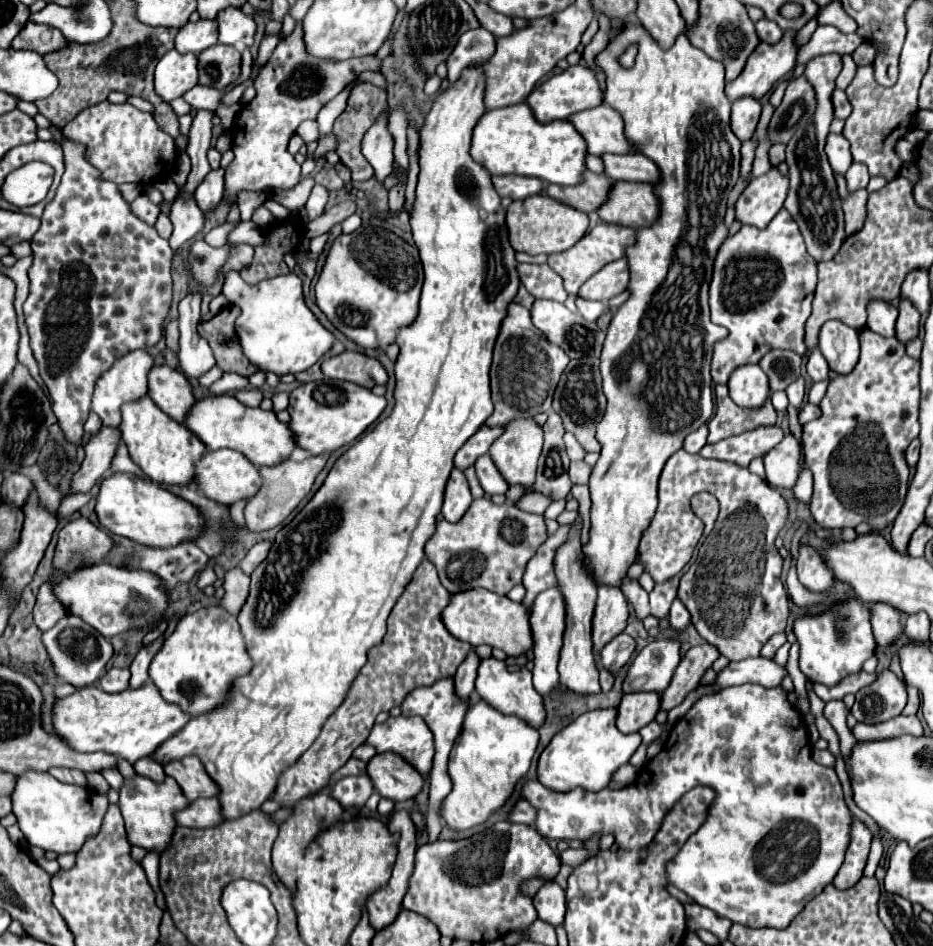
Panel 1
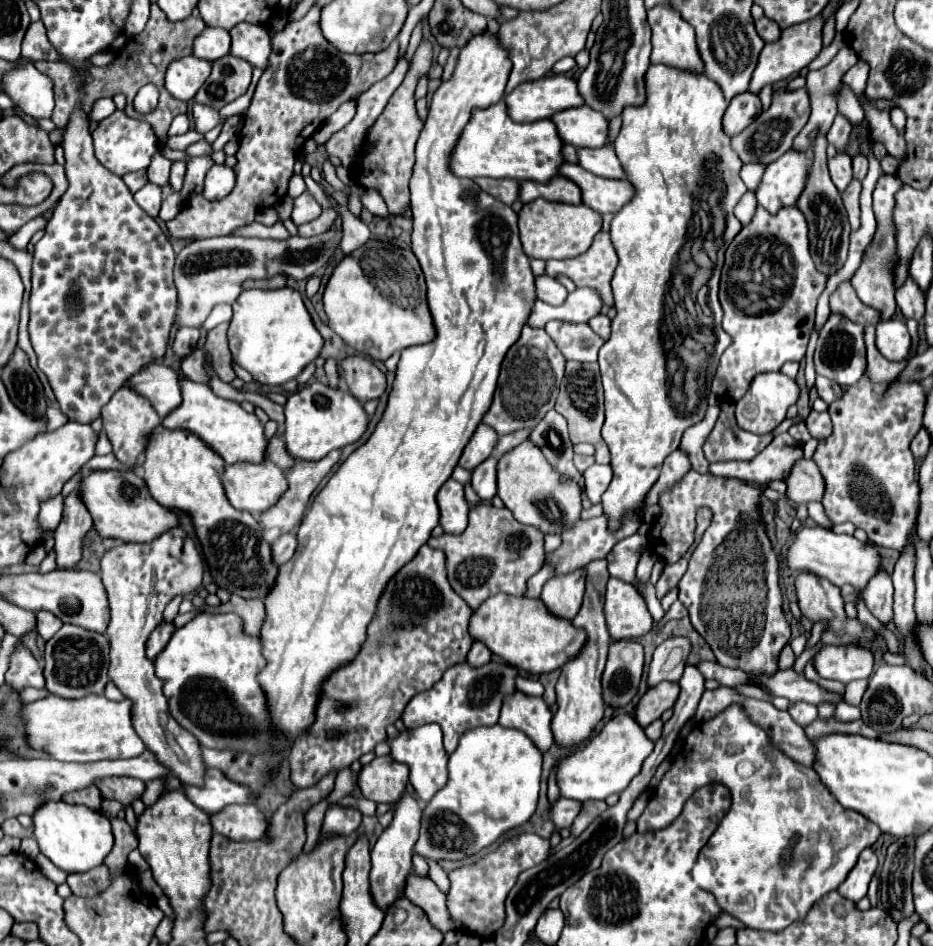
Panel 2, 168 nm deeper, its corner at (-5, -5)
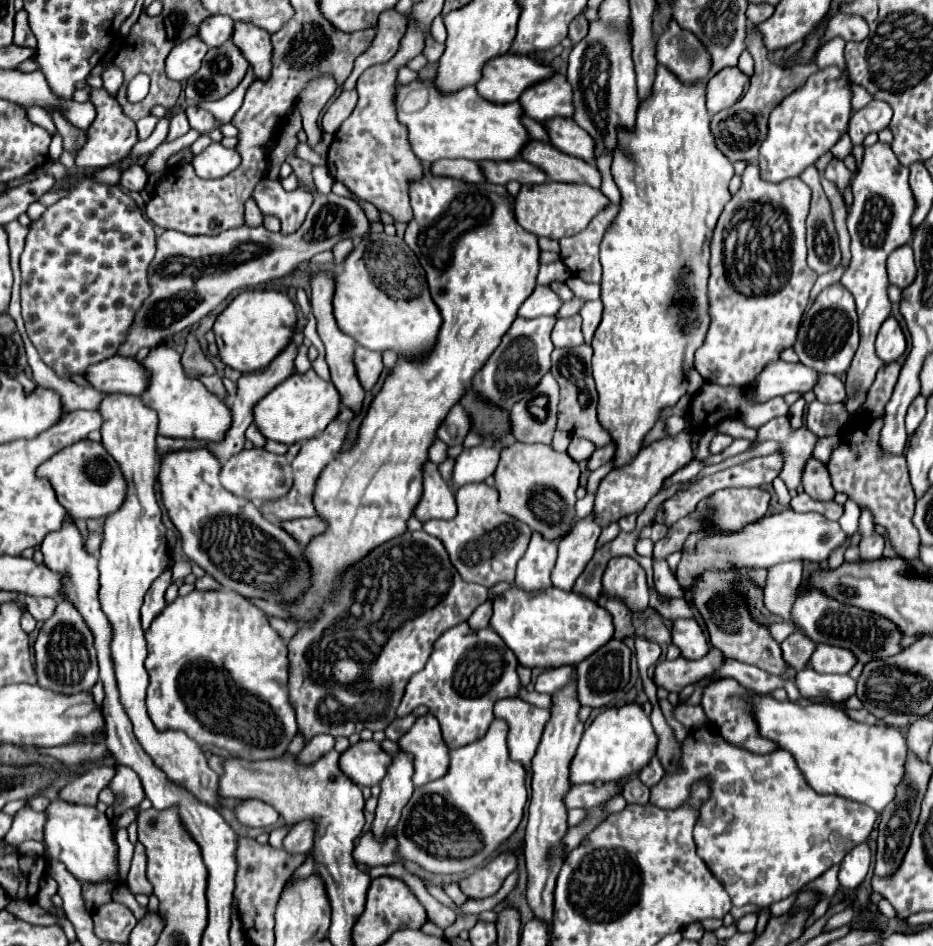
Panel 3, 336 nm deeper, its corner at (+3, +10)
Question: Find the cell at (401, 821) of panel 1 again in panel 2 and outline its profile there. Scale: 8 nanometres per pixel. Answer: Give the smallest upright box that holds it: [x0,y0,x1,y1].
[370,793,422,909]

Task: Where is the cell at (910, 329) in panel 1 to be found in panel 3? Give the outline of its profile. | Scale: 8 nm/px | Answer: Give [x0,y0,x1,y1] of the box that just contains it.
[888,244,916,290]

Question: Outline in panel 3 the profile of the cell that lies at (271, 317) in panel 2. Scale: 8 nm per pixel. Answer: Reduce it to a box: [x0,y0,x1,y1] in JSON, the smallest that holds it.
[214,290,296,374]

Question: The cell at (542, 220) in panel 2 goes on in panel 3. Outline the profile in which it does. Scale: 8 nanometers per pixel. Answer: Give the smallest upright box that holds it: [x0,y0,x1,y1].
[514,182,608,240]

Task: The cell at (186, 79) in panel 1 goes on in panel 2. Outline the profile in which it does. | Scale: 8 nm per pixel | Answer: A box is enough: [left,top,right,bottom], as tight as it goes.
[166,55,212,101]

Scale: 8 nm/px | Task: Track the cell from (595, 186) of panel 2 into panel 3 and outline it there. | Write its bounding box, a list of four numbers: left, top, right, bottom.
[522,140,602,188]

